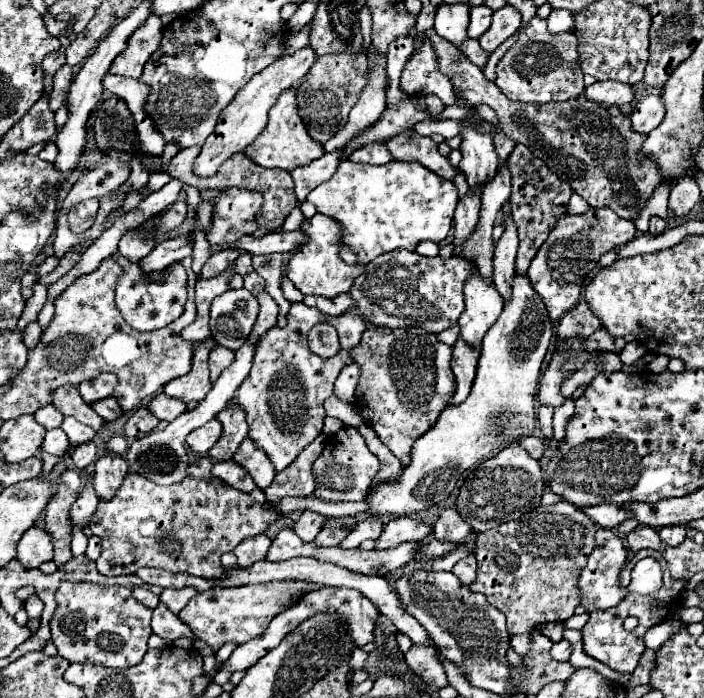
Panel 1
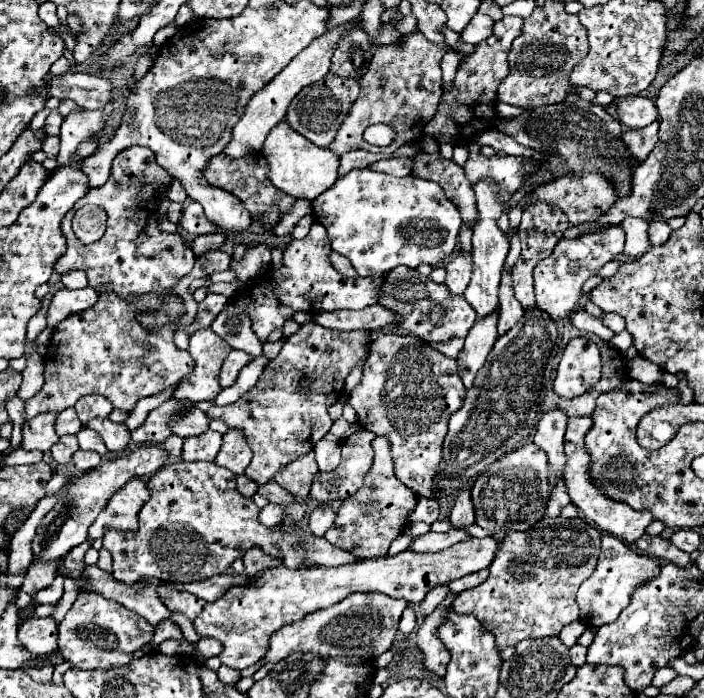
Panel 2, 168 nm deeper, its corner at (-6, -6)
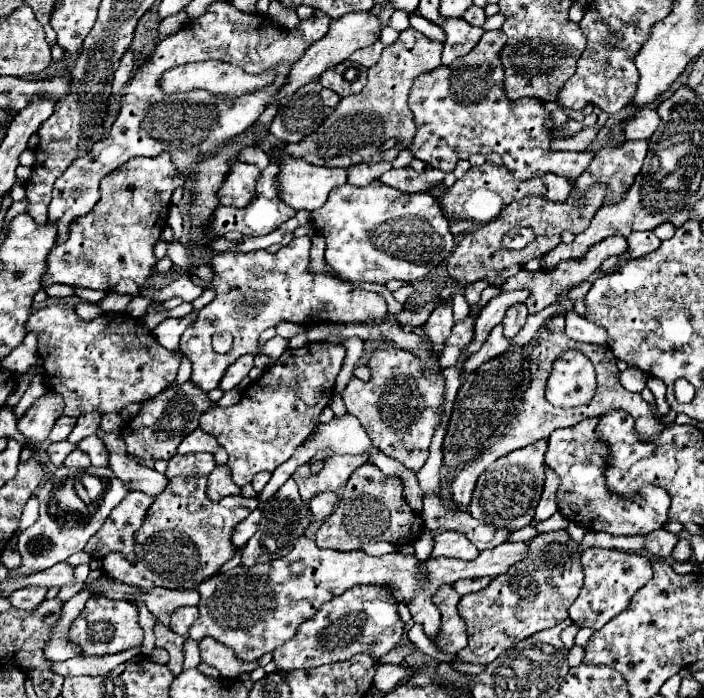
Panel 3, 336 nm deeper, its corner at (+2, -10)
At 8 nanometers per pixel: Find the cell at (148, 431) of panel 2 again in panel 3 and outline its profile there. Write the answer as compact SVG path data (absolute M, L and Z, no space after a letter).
M192 382L182 384L182 388L170 388L160 396L156 396L154 400L148 400L146 404L142 404L140 412L126 422L122 430L128 454L144 460L160 460L160 458L170 460L176 454L176 448L182 442L182 438L194 428L198 428L200 414L206 412L210 406L212 404L208 400L208 394L196 388Z

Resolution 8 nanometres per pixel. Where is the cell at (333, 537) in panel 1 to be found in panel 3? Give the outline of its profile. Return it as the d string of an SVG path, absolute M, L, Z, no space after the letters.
M366 462L350 476L338 506L318 528L316 546L342 550L342 552L360 550L364 544L378 542L378 540L386 540L394 546L402 546L402 544L412 544L418 538L418 526L422 532L422 520L406 504L400 482L396 478L384 476L378 466Z

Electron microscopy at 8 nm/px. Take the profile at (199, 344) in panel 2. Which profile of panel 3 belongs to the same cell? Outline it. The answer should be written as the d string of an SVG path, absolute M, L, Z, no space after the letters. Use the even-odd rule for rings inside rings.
M310 236L294 238L288 246L282 246L276 254L266 250L258 252L226 252L218 254L212 260L212 268L216 272L210 284L204 284L198 276L192 276L194 284L202 288L216 288L216 298L198 312L196 322L186 328L180 340L182 354L192 362L192 378L190 382L204 392L214 390L220 384L226 368L244 354L258 352L258 336L262 330L272 328L280 322L294 322L302 326L316 324L342 324L342 322L364 322L368 318L386 316L386 302L380 294L362 290L350 282L344 282L334 276L314 274L308 270L308 252L312 246ZM218 332L232 332L234 346L228 354L218 354L212 350L210 338Z

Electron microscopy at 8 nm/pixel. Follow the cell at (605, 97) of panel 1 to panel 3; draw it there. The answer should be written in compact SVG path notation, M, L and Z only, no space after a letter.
M646 106L646 108L638 108L634 116L628 116L622 126L626 128L626 138L628 140L642 140L642 138L650 138L658 126L660 118L656 114L656 108Z

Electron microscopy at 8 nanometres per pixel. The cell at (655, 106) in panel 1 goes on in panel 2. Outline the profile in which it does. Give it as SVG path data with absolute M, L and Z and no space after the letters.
M658 122L642 128L642 130L628 130L622 134L622 140L626 144L626 148L632 154L634 164L640 164L642 160L648 158L648 154L652 152L652 148L658 142Z

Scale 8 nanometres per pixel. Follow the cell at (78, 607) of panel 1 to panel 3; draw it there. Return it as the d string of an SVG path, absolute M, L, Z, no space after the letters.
M90 598L84 610L70 626L70 642L82 648L82 656L106 656L136 648L142 644L142 626L138 624L138 608L134 602L108 600L108 598Z

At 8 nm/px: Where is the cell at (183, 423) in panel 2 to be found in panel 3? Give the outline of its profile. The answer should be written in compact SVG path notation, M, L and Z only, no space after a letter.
M196 428L182 440L182 444L178 446L178 452L180 454L192 454L192 452L212 452L214 454L216 446L218 442L214 436L202 432L202 428Z

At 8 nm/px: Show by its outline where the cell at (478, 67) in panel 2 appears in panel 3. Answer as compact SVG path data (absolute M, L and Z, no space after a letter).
M488 30L470 54L458 58L452 66L440 66L414 80L410 90L410 110L414 112L416 136L408 146L414 158L440 168L454 170L458 160L468 160L472 154L498 152L504 166L516 178L526 180L554 172L564 178L578 178L592 160L592 152L550 152L548 112L537 98L506 100L502 90L504 68L500 50L506 44L502 30Z

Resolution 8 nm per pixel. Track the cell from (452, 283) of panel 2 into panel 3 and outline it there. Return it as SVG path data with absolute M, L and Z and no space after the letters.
M446 298L446 300L442 300L440 306L434 308L434 312L430 314L430 318L428 318L426 326L424 326L424 332L428 334L428 340L430 340L434 356L438 356L440 350L444 348L444 342L450 336L452 326L454 326L452 298Z

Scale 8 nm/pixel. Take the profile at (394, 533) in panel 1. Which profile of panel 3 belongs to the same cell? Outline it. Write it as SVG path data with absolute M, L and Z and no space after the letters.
M438 532L434 536L434 546L432 546L432 556L450 556L450 558L462 558L462 560L472 560L478 556L478 548L460 532Z

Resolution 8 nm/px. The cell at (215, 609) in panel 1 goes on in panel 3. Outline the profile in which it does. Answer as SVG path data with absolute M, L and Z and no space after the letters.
M304 534L298 536L294 548L272 562L256 564L250 568L236 566L228 572L220 572L198 586L200 616L190 626L188 636L192 640L202 640L206 636L230 646L238 660L254 662L266 652L272 652L296 634L300 622L308 620L324 602L340 596L344 590L354 586L374 584L380 588L390 588L390 594L408 606L412 620L424 626L424 632L434 638L440 628L440 612L432 602L432 596L442 586L452 586L462 578L482 578L498 576L506 572L512 564L526 556L524 542L504 542L498 548L482 550L474 560L454 560L454 558L428 558L418 560L416 554L390 552L380 558L370 556L362 550L358 552L338 552L322 550L314 540Z

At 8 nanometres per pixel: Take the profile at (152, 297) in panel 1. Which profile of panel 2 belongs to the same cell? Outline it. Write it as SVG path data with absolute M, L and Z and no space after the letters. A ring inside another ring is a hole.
M142 146L128 148L126 152L120 152L114 158L108 182L102 188L92 188L82 200L76 202L76 206L62 220L66 254L56 262L54 270L58 274L82 270L86 272L88 284L94 290L112 292L112 288L116 288L116 294L130 304L138 302L140 296L150 292L162 294L166 300L162 310L138 316L144 328L160 328L180 320L184 304L178 296L170 296L170 288L174 286L174 282L186 276L196 262L194 252L190 252L190 248L178 234L168 234L158 228L158 192L162 188L168 188L170 182L170 174L158 166L154 152ZM86 204L100 206L102 210L106 210L108 216L106 232L94 244L78 242L76 234L72 232L74 212Z

